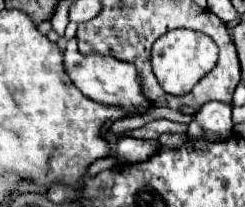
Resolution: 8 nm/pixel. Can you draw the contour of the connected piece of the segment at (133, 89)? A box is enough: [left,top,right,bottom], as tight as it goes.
[64,37,150,110]

